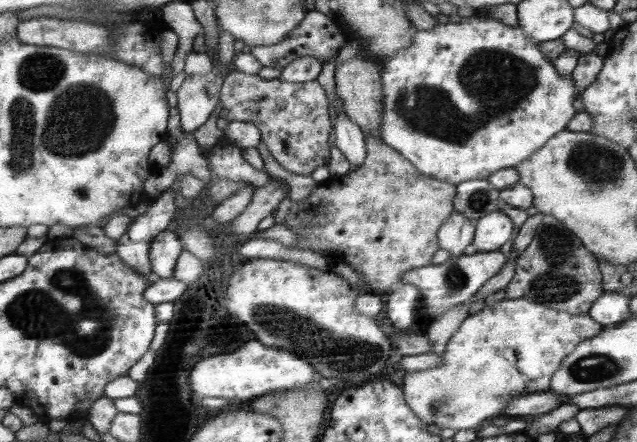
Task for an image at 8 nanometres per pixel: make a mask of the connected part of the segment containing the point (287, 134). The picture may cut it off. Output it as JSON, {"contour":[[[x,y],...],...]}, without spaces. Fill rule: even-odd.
{"contour":[[[238,71],[228,73],[222,81],[220,106],[228,112],[229,121],[250,121],[259,130],[260,141],[284,170],[309,176],[329,160],[328,99],[316,80],[292,83],[261,79]]]}

